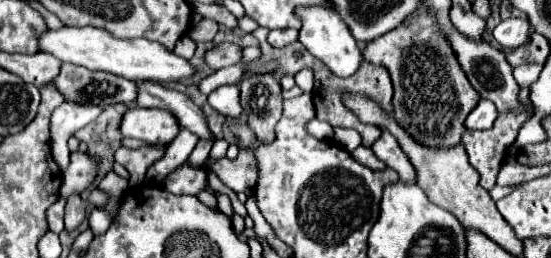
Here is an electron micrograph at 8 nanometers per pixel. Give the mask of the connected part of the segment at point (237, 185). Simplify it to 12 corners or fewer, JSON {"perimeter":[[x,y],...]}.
{"perimeter":[[252,150],[236,160],[210,160],[210,170],[234,192],[256,184]]}

